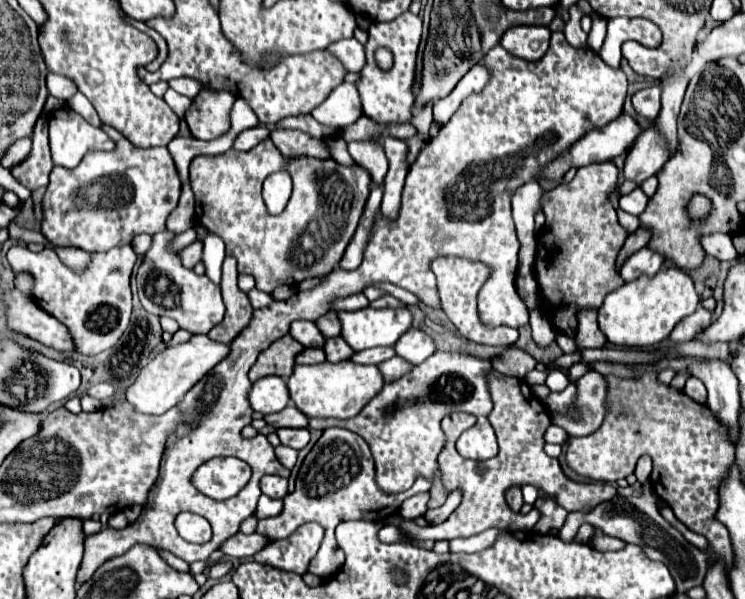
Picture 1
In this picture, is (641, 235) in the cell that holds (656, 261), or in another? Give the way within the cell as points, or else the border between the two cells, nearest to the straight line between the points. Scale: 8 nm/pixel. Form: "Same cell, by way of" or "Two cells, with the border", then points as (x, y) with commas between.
Two cells, with the border (620, 272), (621, 267), (624, 267), (625, 261), (629, 259), (631, 255), (634, 255), (635, 253), (637, 253), (637, 251), (646, 248)

